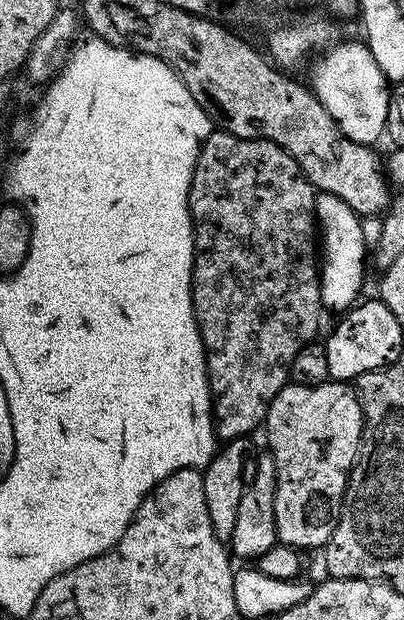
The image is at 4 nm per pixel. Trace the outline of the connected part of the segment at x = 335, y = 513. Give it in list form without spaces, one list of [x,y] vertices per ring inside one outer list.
[[[328,380],[320,386],[297,386],[288,384],[273,396],[273,404],[269,404],[265,431],[267,430],[267,446],[271,449],[269,458],[275,462],[275,479],[277,488],[275,489],[275,519],[277,520],[276,539],[284,546],[294,546],[300,552],[315,550],[326,547],[327,542],[335,531],[335,522],[339,519],[339,509],[343,507],[343,497],[347,487],[347,476],[351,469],[355,467],[355,460],[359,456],[359,441],[363,435],[363,404],[359,400],[358,393],[348,383]]]

